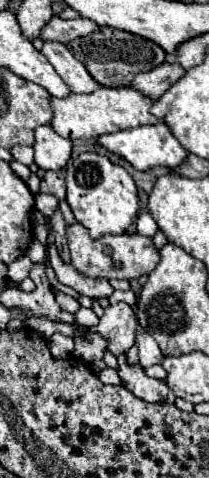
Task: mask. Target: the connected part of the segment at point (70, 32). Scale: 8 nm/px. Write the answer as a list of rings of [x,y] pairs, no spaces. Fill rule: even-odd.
[[[52,16],[52,20],[42,28],[40,38],[42,40],[56,40],[62,44],[68,44],[74,38],[88,36],[98,30],[98,24],[88,18],[76,18],[76,20],[64,20],[60,16]]]

